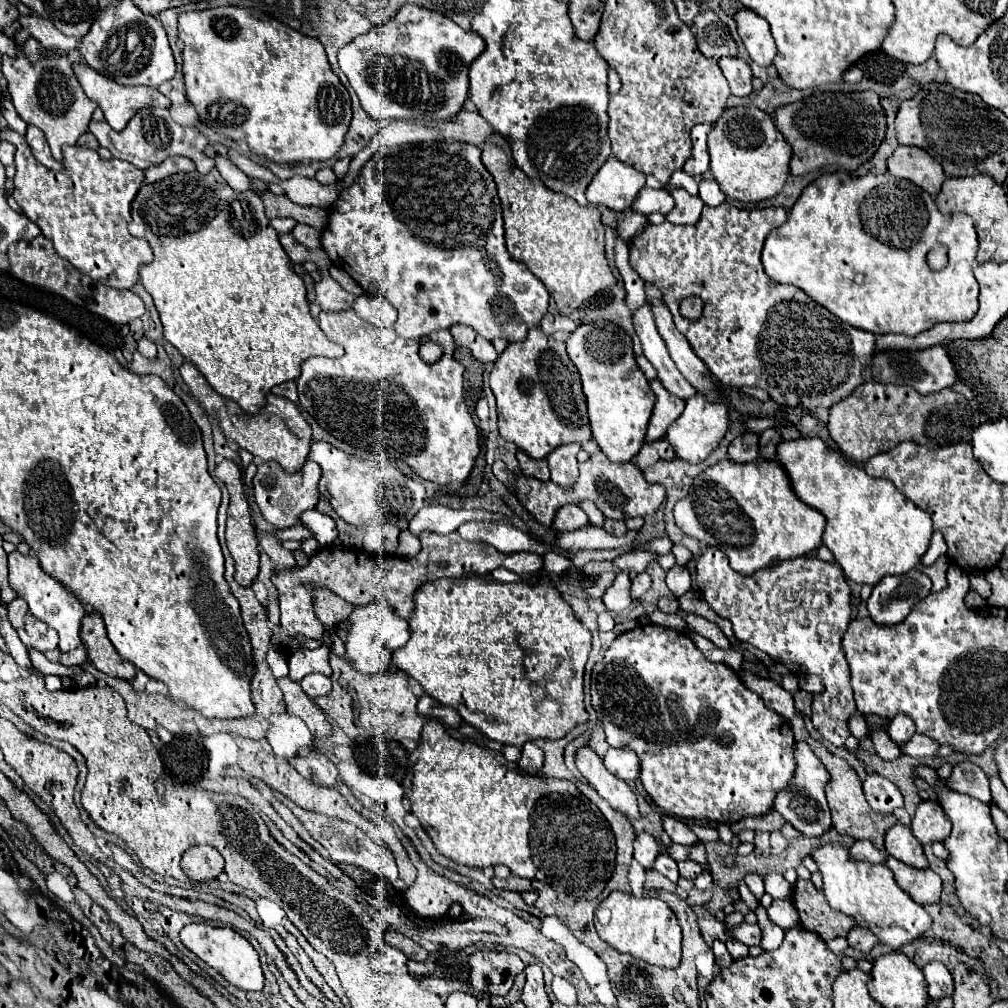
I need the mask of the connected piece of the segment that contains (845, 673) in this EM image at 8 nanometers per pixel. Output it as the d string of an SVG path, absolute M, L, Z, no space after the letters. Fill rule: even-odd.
M703 548L695 582L705 598L705 602L721 616L731 620L733 632L741 642L749 642L755 648L763 650L775 660L783 660L783 664L793 674L817 674L825 684L825 694L817 694L813 698L813 726L815 730L835 746L843 746L849 736L849 718L853 716L855 700L853 688L849 684L849 666L845 654L841 650L843 632L851 620L851 592L843 568L837 562L823 562L815 556L799 556L799 560L787 560L787 564L775 564L775 568L763 568L763 572L755 572L755 576L739 576L729 564L727 556L719 548Z

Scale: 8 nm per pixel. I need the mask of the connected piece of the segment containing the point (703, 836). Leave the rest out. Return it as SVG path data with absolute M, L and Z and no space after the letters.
M693 824L691 826L691 829L697 835L697 837L699 838L699 841L701 841L701 842L716 841L716 840L719 839L718 832L713 827L700 826L700 825L697 825L697 824Z

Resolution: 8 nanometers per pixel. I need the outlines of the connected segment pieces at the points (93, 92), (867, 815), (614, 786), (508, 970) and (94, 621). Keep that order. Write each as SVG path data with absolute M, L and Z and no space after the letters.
M75 64L75 74L85 90L85 96L89 96L89 100L95 100L99 104L99 108L105 112L107 124L117 132L121 132L127 126L127 122L143 108L155 108L155 106L169 108L171 106L171 100L163 96L157 88L145 88L145 86L125 88L121 84L115 84L115 80L107 80L107 76L99 76L99 72L91 72L87 64Z
M811 736L805 738L805 742L811 746L811 750L815 752L815 756L821 760L821 764L825 766L825 770L829 772L829 788L825 790L825 796L827 796L827 804L829 804L829 810L831 810L831 820L833 820L833 826L841 832L841 834L847 834L847 836L853 836L853 838L867 838L871 840L877 848L883 848L883 836L885 832L897 824L897 818L893 814L877 814L869 808L865 796L863 796L863 788L861 788L861 778L857 776L857 772L847 764L847 760L843 758L837 758L833 756L831 752L827 752L827 748L819 742L819 740L813 740Z
M581 746L575 752L575 766L583 774L589 786L593 786L599 796L603 796L615 810L625 814L627 818L639 818L637 798L627 786L625 780L613 776L605 770L603 758L589 746Z
M477 950L469 956L469 982L475 990L485 994L505 996L513 986L515 974L519 974L525 964L519 956L497 952L497 950Z
M91 612L91 614L83 616L81 640L87 648L89 662L97 670L101 670L109 676L115 676L115 678L123 678L123 680L133 680L135 678L135 666L119 656L119 652L115 650L115 646L107 638L105 624L103 624L103 620L97 612Z

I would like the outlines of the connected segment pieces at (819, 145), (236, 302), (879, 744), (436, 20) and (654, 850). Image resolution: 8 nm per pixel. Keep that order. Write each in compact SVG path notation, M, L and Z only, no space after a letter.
M871 90L853 94L815 94L803 98L801 102L777 108L775 122L787 144L791 144L793 148L793 176L801 176L823 166L841 166L845 170L857 170L877 152L887 132L885 112L879 104L879 96Z
M211 170L209 174L201 176L199 172L187 172L187 174L175 174L169 176L161 182L155 184L143 184L141 190L137 192L135 200L133 200L133 208L131 208L131 224L129 224L129 232L131 236L143 238L149 242L149 246L153 248L155 260L141 268L141 282L145 286L145 290L151 294L153 304L161 316L161 324L163 324L163 332L165 338L189 360L193 362L201 374L207 378L207 382L211 384L211 388L221 394L223 398L229 398L233 402L237 402L247 414L257 414L263 406L265 406L265 396L269 394L269 390L281 382L287 380L297 380L301 374L301 364L311 358L311 356L329 356L329 358L339 358L343 356L343 348L331 340L327 340L327 336L321 332L319 324L313 320L313 316L309 314L309 304L305 298L305 286L303 280L293 272L293 266L285 254L285 250L279 244L277 232L271 228L265 212L263 212L263 202L261 198L247 190L237 194L229 184L225 184L225 180L221 178L221 174L217 170Z
M883 724L881 730L875 730L871 732L871 742L875 746L875 752L886 761L893 761L898 758L902 751L896 746L895 743L891 742L889 734L887 734L887 724Z
M405 4L405 6L401 6L401 10L397 12L395 18L391 18L389 22L385 22L385 24L381 24L381 26L371 28L367 34L357 36L355 40L351 40L351 44L343 46L343 48L339 50L339 68L341 68L341 72L347 76L349 84L353 86L353 90L355 90L355 94L357 94L361 106L363 106L363 110L365 110L369 116L373 116L373 118L377 118L377 120L445 122L445 120L453 120L453 118L455 118L455 112L459 112L459 108L461 108L463 102L467 100L467 96L469 96L469 78L467 78L469 66L471 66L471 62L473 62L483 50L485 50L485 40L483 40L479 34L475 34L475 32L471 32L471 30L469 30L469 32L463 30L463 28L457 26L451 18L447 18L447 16L443 16L443 14L439 14L439 12L431 12L431 10L427 10L427 8L423 8L423 6L417 6L417 4Z
M639 832L637 838L635 838L633 858L635 858L645 870L649 870L649 868L653 868L657 854L659 854L659 844L657 844L657 840L655 840L651 834L647 834L647 832Z

